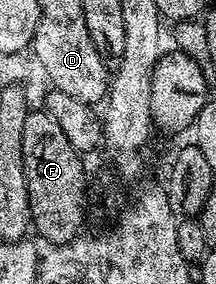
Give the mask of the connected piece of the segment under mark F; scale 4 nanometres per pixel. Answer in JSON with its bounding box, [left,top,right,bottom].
[22,108,89,244]

